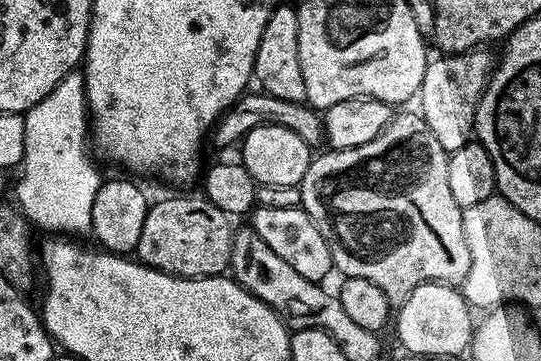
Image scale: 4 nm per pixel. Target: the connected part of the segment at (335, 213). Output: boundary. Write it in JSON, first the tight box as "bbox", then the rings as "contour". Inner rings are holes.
{"bbox":[300,111,472,305],"contour":[[[410,111],[395,114],[372,141],[356,145],[356,149],[326,149],[323,155],[315,154],[311,158],[308,173],[304,173],[300,184],[301,208],[316,221],[316,229],[324,233],[335,268],[342,270],[345,278],[364,277],[380,285],[398,305],[422,283],[460,285],[466,280],[472,253],[468,253],[468,241],[464,237],[464,209],[456,205],[448,190],[449,160],[448,152],[436,141],[421,114],[413,115]]]}

